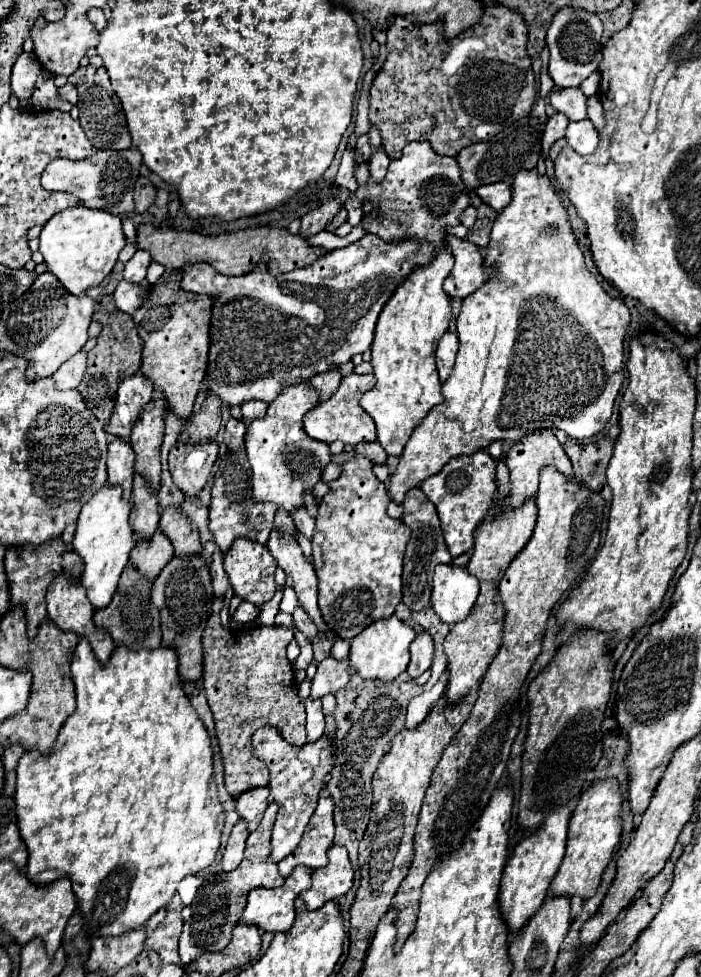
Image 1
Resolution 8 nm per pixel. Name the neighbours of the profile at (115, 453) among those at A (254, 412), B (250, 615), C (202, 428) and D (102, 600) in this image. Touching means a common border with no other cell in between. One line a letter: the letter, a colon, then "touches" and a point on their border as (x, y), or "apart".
A: apart
B: apart
C: apart
D: touches (122, 490)

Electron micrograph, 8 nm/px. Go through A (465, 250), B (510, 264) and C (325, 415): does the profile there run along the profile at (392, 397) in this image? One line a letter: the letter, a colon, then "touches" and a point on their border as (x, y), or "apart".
A: touches (449, 272)
B: touches (424, 417)
C: touches (365, 410)

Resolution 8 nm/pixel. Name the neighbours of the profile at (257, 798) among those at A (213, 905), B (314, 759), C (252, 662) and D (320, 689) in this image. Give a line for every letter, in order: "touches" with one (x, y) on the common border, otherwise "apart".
A: touches (260, 819)
B: touches (268, 794)
C: touches (251, 788)
D: apart

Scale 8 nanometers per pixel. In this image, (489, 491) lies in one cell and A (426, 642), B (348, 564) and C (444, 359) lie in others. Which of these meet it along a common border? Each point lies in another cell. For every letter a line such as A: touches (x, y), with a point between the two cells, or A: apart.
A: apart
B: apart
C: apart

